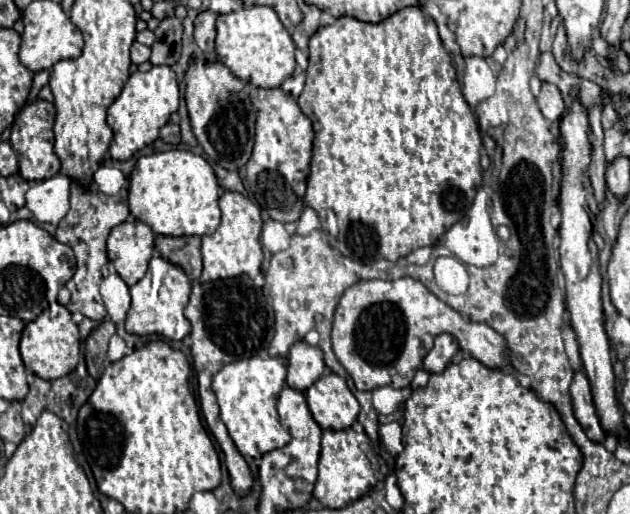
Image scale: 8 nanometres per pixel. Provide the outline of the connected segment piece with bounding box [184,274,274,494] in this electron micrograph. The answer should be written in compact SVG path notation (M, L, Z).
M242 274L238 278L230 278L230 280L218 280L218 282L210 282L210 284L200 284L194 282L192 284L192 294L190 294L190 302L184 310L184 316L190 320L192 324L192 360L194 360L194 370L198 376L198 396L200 396L200 408L202 414L206 418L208 428L212 430L216 442L220 444L220 448L224 450L226 456L226 466L232 478L232 486L238 494L246 494L252 486L252 474L250 468L246 464L246 460L242 458L242 454L236 450L224 422L220 420L220 412L218 412L218 404L216 404L216 396L210 388L214 374L234 362L234 360L242 360L242 358L250 358L254 356L258 350L268 348L272 336L274 336L274 310L268 302L268 296L264 294L264 290L256 288L252 284L252 280Z

